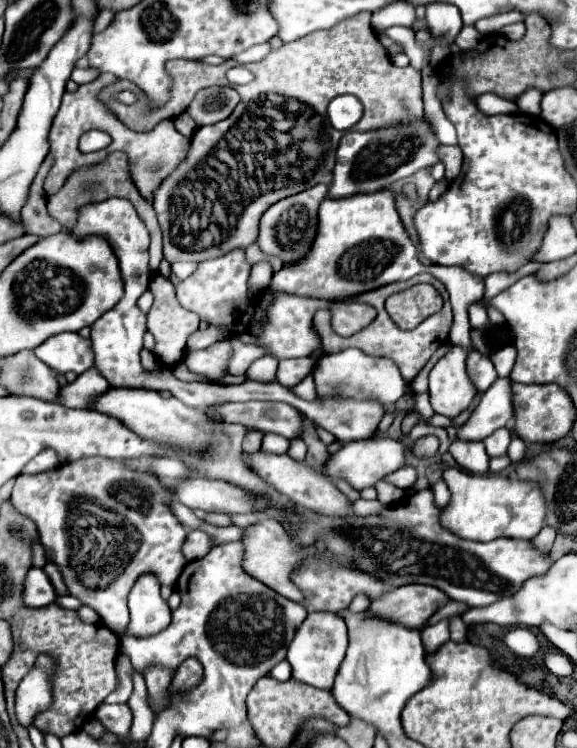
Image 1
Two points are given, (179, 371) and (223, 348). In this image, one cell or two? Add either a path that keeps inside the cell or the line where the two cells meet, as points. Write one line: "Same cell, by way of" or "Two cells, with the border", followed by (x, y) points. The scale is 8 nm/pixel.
Two cells, with the border (183, 361), (184, 363), (186, 363), (190, 372), (194, 372), (195, 374), (201, 374), (202, 376), (206, 376), (211, 380)

